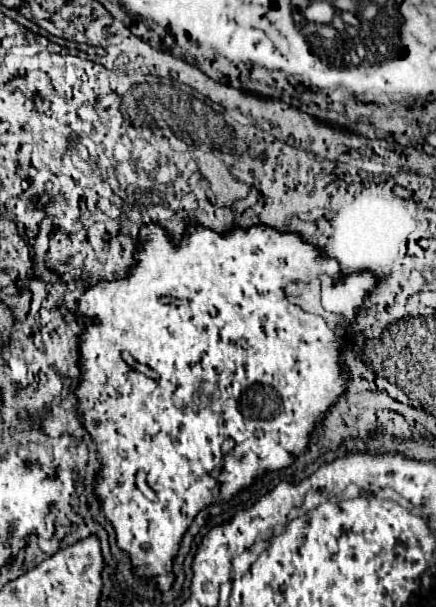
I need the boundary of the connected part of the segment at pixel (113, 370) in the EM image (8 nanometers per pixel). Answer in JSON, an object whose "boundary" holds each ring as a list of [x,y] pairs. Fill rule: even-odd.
{"boundary":[[[150,223],[150,225],[142,227],[140,239],[144,241],[144,247],[136,253],[136,263],[134,263],[130,275],[126,279],[100,281],[96,285],[90,285],[88,289],[84,289],[84,293],[78,301],[78,309],[82,311],[86,321],[82,323],[84,333],[80,337],[82,339],[82,343],[80,343],[82,381],[80,381],[76,395],[80,399],[80,411],[84,415],[84,427],[88,429],[88,433],[92,433],[94,441],[98,443],[100,457],[102,457],[102,471],[100,471],[100,479],[96,485],[96,495],[102,501],[104,515],[108,515],[108,519],[112,521],[112,525],[116,529],[118,547],[130,555],[136,575],[146,575],[162,591],[168,591],[174,581],[172,559],[176,557],[178,547],[180,547],[178,543],[180,543],[182,535],[188,531],[188,527],[192,525],[196,513],[200,509],[212,505],[218,499],[218,493],[222,487],[228,487],[228,499],[230,499],[242,487],[248,487],[254,479],[262,477],[264,471],[276,471],[276,469],[288,467],[296,455],[306,451],[306,435],[310,435],[310,431],[314,431],[318,419],[322,419],[322,415],[326,415],[326,407],[330,407],[334,403],[334,399],[338,399],[338,395],[342,395],[342,391],[346,391],[346,387],[344,387],[346,373],[340,363],[340,355],[342,355],[340,347],[344,345],[344,341],[340,337],[340,319],[342,317],[336,317],[336,315],[342,313],[346,317],[346,321],[352,321],[358,315],[358,311],[364,307],[366,295],[374,289],[374,283],[378,283],[378,281],[374,279],[374,275],[370,275],[370,271],[342,277],[338,263],[334,263],[334,259],[322,257],[322,251],[318,251],[312,243],[306,243],[300,235],[278,233],[266,225],[254,225],[250,229],[232,229],[230,233],[224,233],[224,235],[214,233],[202,225],[192,225],[186,231],[184,239],[180,241],[180,247],[176,249],[170,243],[168,233],[160,225]],[[310,275],[318,275],[318,279],[320,279],[320,309],[316,309],[316,311],[306,311],[306,309],[290,303],[284,295],[284,287],[288,281],[296,283],[296,279],[306,279]],[[124,351],[132,353],[132,357],[138,363],[146,365],[150,371],[136,371],[130,365],[126,365],[122,359]],[[268,355],[270,355],[270,367],[274,367],[274,375],[266,375],[266,379],[258,379],[258,375],[254,375],[254,373],[262,371],[260,369],[262,359],[264,359],[264,365],[268,367]],[[140,469],[144,469],[148,473],[148,485],[156,491],[158,501],[146,499],[142,495],[142,491],[136,487],[136,473]]]}

